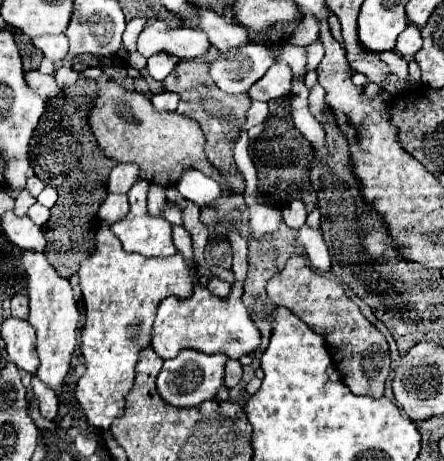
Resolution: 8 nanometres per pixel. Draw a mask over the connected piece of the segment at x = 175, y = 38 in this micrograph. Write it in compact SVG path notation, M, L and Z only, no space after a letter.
M156 20L152 26L146 26L138 38L138 52L144 56L144 58L150 58L152 54L158 54L158 52L168 52L168 54L174 54L178 58L200 58L204 56L208 50L210 50L210 40L206 36L206 32L202 30L196 30L196 28L168 28L164 22Z

